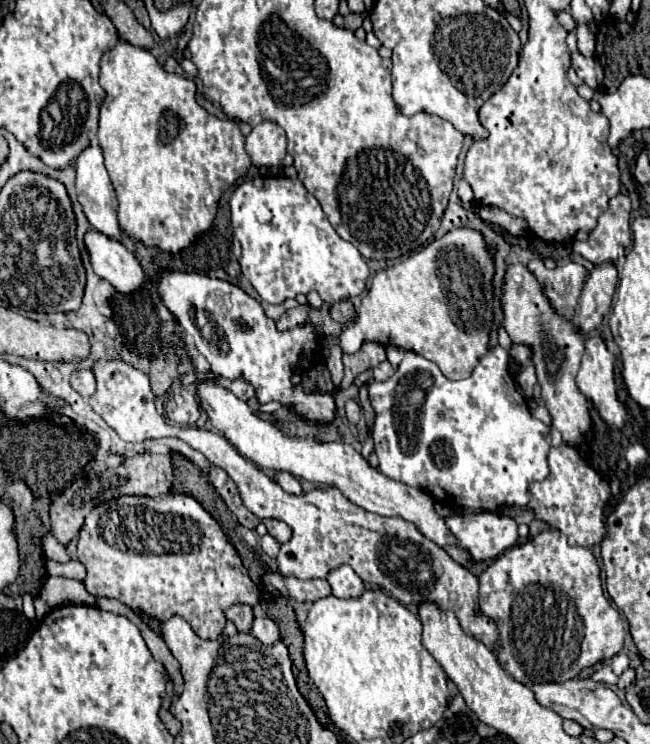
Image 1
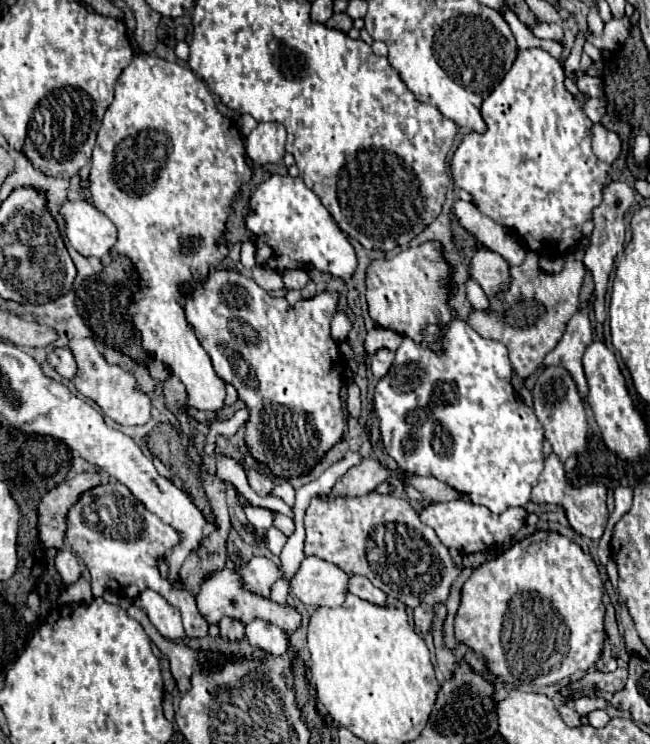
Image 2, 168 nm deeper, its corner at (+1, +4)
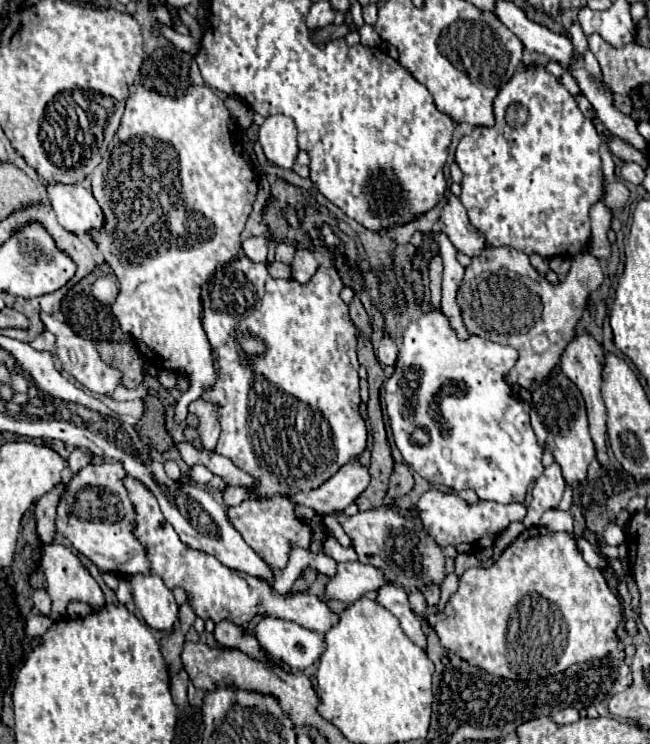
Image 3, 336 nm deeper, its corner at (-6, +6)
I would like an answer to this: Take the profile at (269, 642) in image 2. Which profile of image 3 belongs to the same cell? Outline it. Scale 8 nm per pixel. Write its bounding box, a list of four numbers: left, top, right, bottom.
[254,618,324,670]

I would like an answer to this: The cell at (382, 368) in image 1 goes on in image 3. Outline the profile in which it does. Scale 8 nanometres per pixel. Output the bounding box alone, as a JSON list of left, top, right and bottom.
[376,336,398,366]

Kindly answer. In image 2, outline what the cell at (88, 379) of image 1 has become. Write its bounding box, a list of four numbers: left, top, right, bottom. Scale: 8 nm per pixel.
[47,348,77,378]

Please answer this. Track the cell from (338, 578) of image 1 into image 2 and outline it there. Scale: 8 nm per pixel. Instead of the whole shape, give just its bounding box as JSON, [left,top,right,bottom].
[349,574,387,606]

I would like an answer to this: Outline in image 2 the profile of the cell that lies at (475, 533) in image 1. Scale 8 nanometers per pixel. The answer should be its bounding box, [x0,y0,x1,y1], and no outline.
[419,498,527,554]

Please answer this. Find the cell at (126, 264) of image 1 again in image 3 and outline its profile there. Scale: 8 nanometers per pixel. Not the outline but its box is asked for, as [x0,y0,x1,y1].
[48,184,104,234]

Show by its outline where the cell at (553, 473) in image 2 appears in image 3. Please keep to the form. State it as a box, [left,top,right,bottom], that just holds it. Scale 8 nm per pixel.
[524,462,564,528]

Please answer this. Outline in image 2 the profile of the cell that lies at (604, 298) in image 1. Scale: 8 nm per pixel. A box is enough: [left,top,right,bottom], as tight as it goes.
[545,310,593,400]

